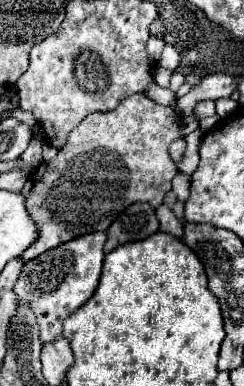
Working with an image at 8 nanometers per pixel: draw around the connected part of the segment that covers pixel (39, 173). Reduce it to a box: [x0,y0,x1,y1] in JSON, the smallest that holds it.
[22,93,182,261]

